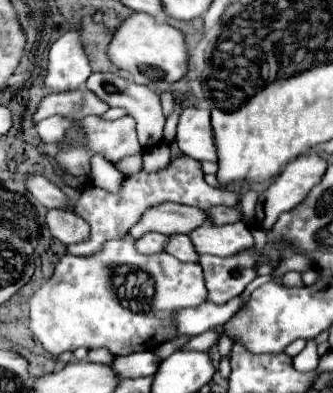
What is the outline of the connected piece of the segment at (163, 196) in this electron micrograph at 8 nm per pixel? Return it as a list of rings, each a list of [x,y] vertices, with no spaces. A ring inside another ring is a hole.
[[[179,155],[177,159],[169,161],[169,165],[161,171],[147,173],[145,169],[141,169],[135,175],[125,175],[121,189],[117,193],[109,193],[97,185],[89,185],[89,187],[81,189],[79,199],[73,205],[73,211],[89,223],[91,237],[87,241],[69,245],[67,251],[73,255],[91,255],[93,251],[99,251],[105,241],[125,237],[129,233],[129,229],[133,227],[133,223],[137,223],[137,217],[141,217],[145,209],[153,207],[155,203],[165,203],[165,201],[191,205],[191,207],[199,207],[199,209],[209,209],[213,205],[227,205],[227,207],[241,205],[239,195],[235,191],[225,189],[225,187],[213,189],[211,185],[207,185],[205,173],[203,173],[199,161],[195,161],[187,155]]]

